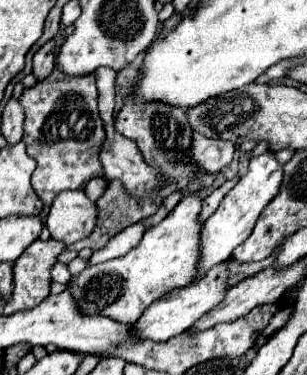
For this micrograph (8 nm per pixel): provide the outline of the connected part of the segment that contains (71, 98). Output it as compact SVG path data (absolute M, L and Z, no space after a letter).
M55 69L45 81L25 89L19 103L25 111L23 141L27 143L27 155L37 161L31 187L43 201L41 215L45 221L55 195L65 189L83 189L89 179L103 177L99 151L105 141L105 129L97 111L95 75L67 77Z

